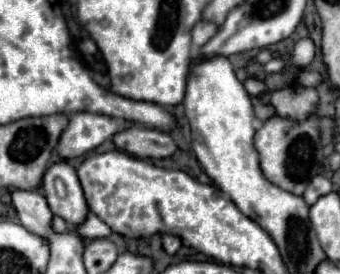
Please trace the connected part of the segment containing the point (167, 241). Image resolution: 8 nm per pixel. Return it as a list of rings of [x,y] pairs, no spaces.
[[[165,234],[162,236],[162,246],[165,248],[165,252],[167,254],[177,254],[179,252],[179,248],[183,246],[183,242],[181,242],[181,238],[179,236],[173,236],[173,234]]]

